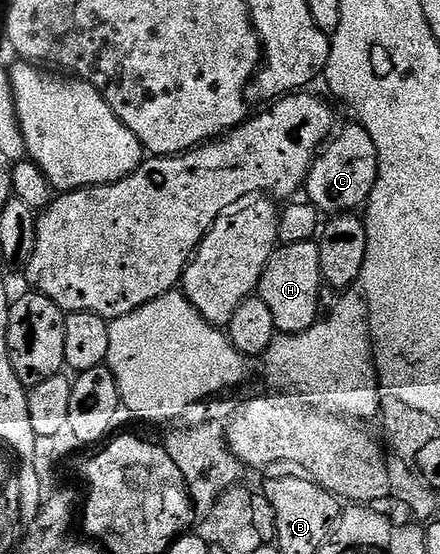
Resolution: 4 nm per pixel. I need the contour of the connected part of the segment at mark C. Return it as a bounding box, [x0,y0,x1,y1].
[306,124,378,215]

